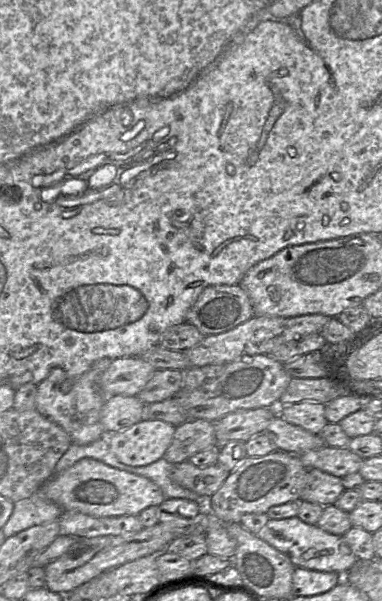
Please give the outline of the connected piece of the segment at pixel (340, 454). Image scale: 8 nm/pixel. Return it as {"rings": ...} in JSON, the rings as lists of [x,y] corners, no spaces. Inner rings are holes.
{"rings":[[[324,445],[298,455],[307,468],[317,468],[337,477],[358,472],[364,459],[346,447]]]}

